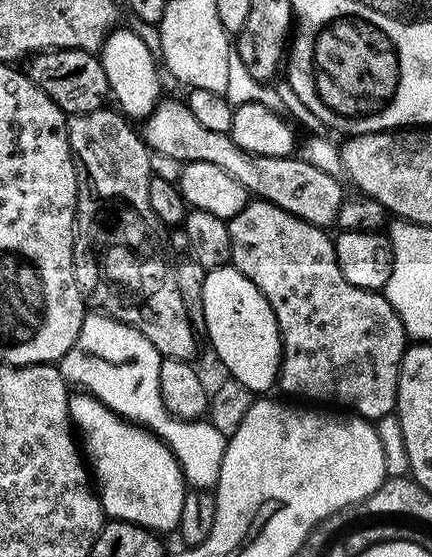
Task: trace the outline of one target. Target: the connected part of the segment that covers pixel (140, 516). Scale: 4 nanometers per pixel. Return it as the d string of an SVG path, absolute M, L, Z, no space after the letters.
M100 409L96 415L97 423L88 427L84 435L89 439L87 458L92 458L91 466L94 475L100 478L98 483L98 494L105 516L116 521L134 523L138 527L151 529L153 532L160 531L175 532L180 526L182 517L182 501L186 494L186 480L184 471L180 468L180 462L174 457L174 453L161 440L157 439L151 432L123 420L118 415L112 414L107 409Z

